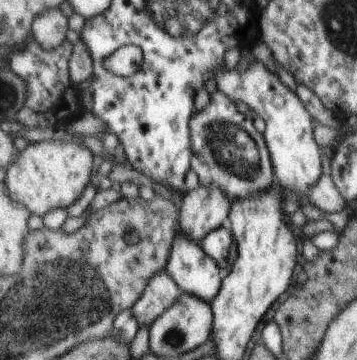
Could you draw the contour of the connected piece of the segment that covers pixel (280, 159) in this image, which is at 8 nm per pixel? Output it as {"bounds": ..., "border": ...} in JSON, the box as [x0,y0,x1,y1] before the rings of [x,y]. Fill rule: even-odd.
{"bounds":[215,58,324,221],"border":[[[255,58],[252,59],[251,64],[241,71],[237,71],[236,68],[226,69],[225,66],[220,66],[215,71],[217,87],[228,94],[228,97],[234,102],[244,102],[254,111],[255,115],[263,119],[266,123],[265,140],[272,156],[276,182],[285,191],[294,190],[299,193],[298,208],[302,208],[306,221],[322,219],[324,213],[305,199],[306,190],[320,175],[318,147],[312,139],[310,115],[296,94],[282,83],[282,79],[276,72],[272,73],[264,63]]]}

